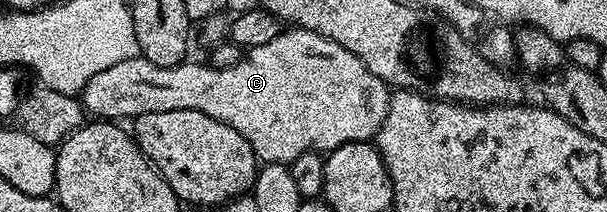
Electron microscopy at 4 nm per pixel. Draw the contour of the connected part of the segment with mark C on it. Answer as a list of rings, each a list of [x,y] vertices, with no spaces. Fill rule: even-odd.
[[[288,27],[281,31],[276,38],[271,39],[270,43],[249,48],[243,54],[240,62],[232,67],[226,67],[224,70],[213,69],[208,63],[203,63],[203,65],[185,63],[171,69],[170,67],[158,67],[154,63],[150,63],[150,59],[142,56],[134,59],[122,59],[122,63],[114,63],[114,67],[106,67],[106,71],[98,71],[98,75],[94,75],[94,79],[90,79],[90,83],[86,83],[86,87],[78,94],[78,100],[83,105],[85,114],[96,119],[120,119],[116,117],[135,119],[141,117],[143,113],[153,113],[154,111],[202,111],[206,115],[234,127],[234,131],[238,131],[238,135],[242,135],[242,139],[246,139],[246,143],[250,143],[250,147],[256,152],[256,156],[261,162],[283,165],[298,159],[298,155],[303,153],[315,151],[327,154],[346,143],[372,141],[386,119],[389,96],[389,86],[385,85],[382,79],[378,79],[378,75],[374,75],[374,71],[370,71],[366,67],[366,63],[362,63],[362,59],[358,59],[353,53],[346,51],[346,47],[342,47],[317,33],[311,33],[299,27]]]

